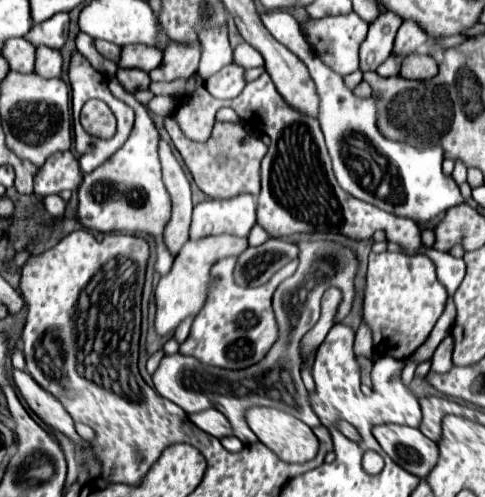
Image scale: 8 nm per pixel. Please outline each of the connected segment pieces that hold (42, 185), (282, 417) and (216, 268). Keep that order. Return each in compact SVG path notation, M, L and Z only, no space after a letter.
M58 152L52 156L40 170L38 178L34 178L34 194L48 196L60 194L62 190L78 190L82 184L82 172L78 160L72 152Z
M272 406L269 407L252 407L245 414L246 422L250 429L258 436L258 440L268 446L270 450L276 452L278 458L282 458L284 462L308 462L316 456L318 452L318 438L314 436L314 432L296 416L275 410Z
M228 256L212 266L212 276L216 276L218 282L214 284L214 292L210 292L206 308L202 308L202 312L196 316L190 336L180 346L180 352L194 356L208 366L240 370L260 362L278 338L278 326L272 312L272 294L282 280L296 272L298 260L292 260L290 264L280 268L266 284L258 288L240 288L234 282L234 264L236 256Z

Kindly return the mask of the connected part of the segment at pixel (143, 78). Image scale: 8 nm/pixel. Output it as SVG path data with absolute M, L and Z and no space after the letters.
M120 68L116 72L116 78L122 82L122 86L128 92L136 92L136 90L144 90L150 84L150 76L144 70L138 68Z

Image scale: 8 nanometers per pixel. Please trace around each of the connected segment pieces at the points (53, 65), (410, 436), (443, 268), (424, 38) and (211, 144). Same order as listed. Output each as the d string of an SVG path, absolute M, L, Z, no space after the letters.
M40 46L38 48L38 60L36 60L36 72L42 78L58 78L62 74L62 54L54 48Z
M382 424L372 430L382 450L404 470L418 478L426 478L438 460L438 446L418 428Z
M420 246L420 252L424 252L426 256L430 256L430 260L434 260L434 264L438 268L438 280L446 286L448 294L454 294L454 290L458 288L458 284L464 278L464 270L466 270L464 260L454 258L452 254L428 248L428 246Z
M404 20L404 24L400 26L398 34L396 34L396 44L394 44L394 54L398 56L408 56L412 52L418 52L424 44L430 42L430 36L424 28L420 28L420 24L416 24L414 20Z
M174 114L164 118L164 128L168 130L174 146L184 158L184 164L192 172L196 186L204 194L208 194L210 198L232 198L244 192L260 192L260 160L266 154L266 144L260 138L248 134L244 126L216 122L206 142L194 142L186 138L184 132L178 128Z

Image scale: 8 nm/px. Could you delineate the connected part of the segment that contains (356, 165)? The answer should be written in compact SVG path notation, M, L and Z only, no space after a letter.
M262 12L262 24L268 32L294 52L310 70L310 76L316 84L316 94L320 98L318 122L326 138L326 146L332 158L334 176L342 190L374 204L386 212L412 218L418 224L426 224L436 216L448 212L450 208L462 204L458 184L452 176L442 172L444 152L442 148L414 148L410 144L390 140L378 130L378 96L368 98L356 96L330 66L312 52L306 42L300 24L288 12Z

